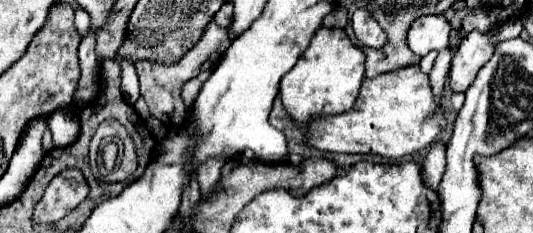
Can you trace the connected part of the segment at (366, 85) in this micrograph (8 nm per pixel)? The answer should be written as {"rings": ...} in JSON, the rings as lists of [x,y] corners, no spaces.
{"rings":[[[410,66],[376,78],[364,78],[354,108],[340,116],[316,118],[308,128],[308,142],[326,152],[402,158],[432,146],[444,130],[446,118],[432,94],[430,76],[424,74],[420,66]]]}

